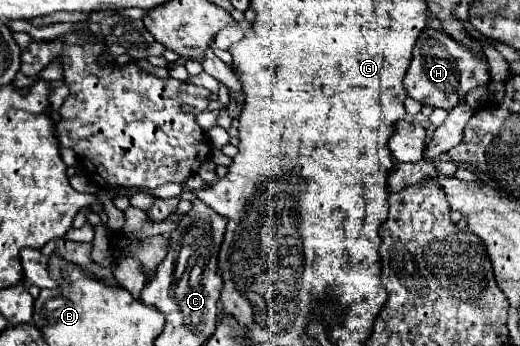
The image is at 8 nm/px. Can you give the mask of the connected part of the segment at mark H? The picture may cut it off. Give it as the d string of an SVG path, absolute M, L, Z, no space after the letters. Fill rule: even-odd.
M428 24L422 34L418 36L418 42L414 46L414 58L404 78L404 88L410 98L430 104L434 108L454 108L454 104L466 96L468 90L478 86L488 86L490 82L490 68L488 58L480 52L472 52L448 32L436 28L434 24Z

